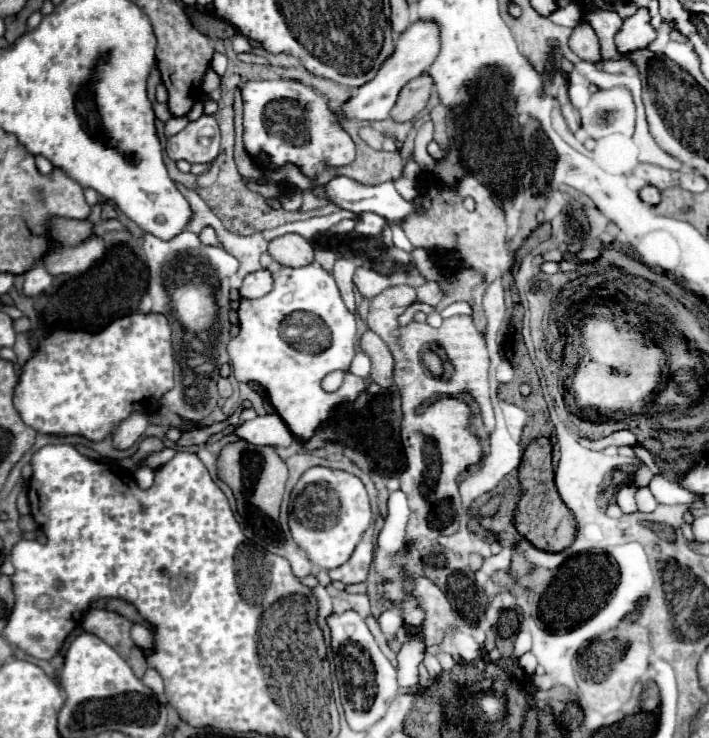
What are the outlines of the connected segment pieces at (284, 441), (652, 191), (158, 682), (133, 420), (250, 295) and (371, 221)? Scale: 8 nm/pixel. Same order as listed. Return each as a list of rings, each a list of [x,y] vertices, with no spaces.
[[[264,415],[246,421],[236,429],[236,435],[254,445],[288,447],[290,443],[294,443],[294,435],[288,431],[286,423],[278,415]]]
[[[648,185],[648,187],[644,187],[644,189],[640,191],[640,199],[642,199],[644,203],[648,203],[648,205],[658,205],[658,203],[660,203],[660,191],[658,191],[656,187]]]
[[[148,669],[146,675],[142,677],[142,681],[144,681],[156,695],[162,695],[162,693],[164,693],[164,683],[162,683],[162,677],[158,675],[156,669]]]
[[[130,413],[126,419],[118,423],[118,427],[112,431],[112,441],[114,447],[118,449],[128,449],[132,447],[146,431],[148,427],[148,417],[146,413]]]
[[[260,269],[246,275],[238,291],[240,291],[240,297],[244,299],[258,299],[266,295],[270,289],[272,289],[272,273],[268,269]]]
[[[360,213],[354,215],[354,223],[354,233],[358,233],[360,237],[380,237],[388,221],[374,213]]]

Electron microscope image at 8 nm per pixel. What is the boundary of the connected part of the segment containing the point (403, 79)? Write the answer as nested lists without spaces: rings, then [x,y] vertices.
[[[416,21],[412,23],[396,41],[394,53],[382,63],[378,69],[376,77],[370,79],[368,83],[356,87],[352,97],[342,103],[342,113],[348,119],[360,119],[360,121],[376,121],[376,119],[386,119],[390,115],[390,109],[396,103],[396,95],[400,89],[414,77],[420,77],[436,59],[440,49],[440,35],[438,35],[438,25],[432,21]]]

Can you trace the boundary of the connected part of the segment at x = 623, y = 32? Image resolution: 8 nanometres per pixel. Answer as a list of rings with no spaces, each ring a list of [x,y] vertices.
[[[640,7],[634,15],[624,19],[622,29],[614,37],[614,43],[616,43],[616,49],[622,51],[622,55],[626,55],[630,51],[648,47],[654,39],[656,39],[656,31],[650,25],[648,9]]]

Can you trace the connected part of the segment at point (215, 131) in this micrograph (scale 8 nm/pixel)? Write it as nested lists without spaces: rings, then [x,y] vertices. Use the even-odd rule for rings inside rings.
[[[202,115],[198,121],[190,121],[180,133],[168,137],[168,157],[188,163],[212,163],[220,153],[220,129],[214,115]]]

